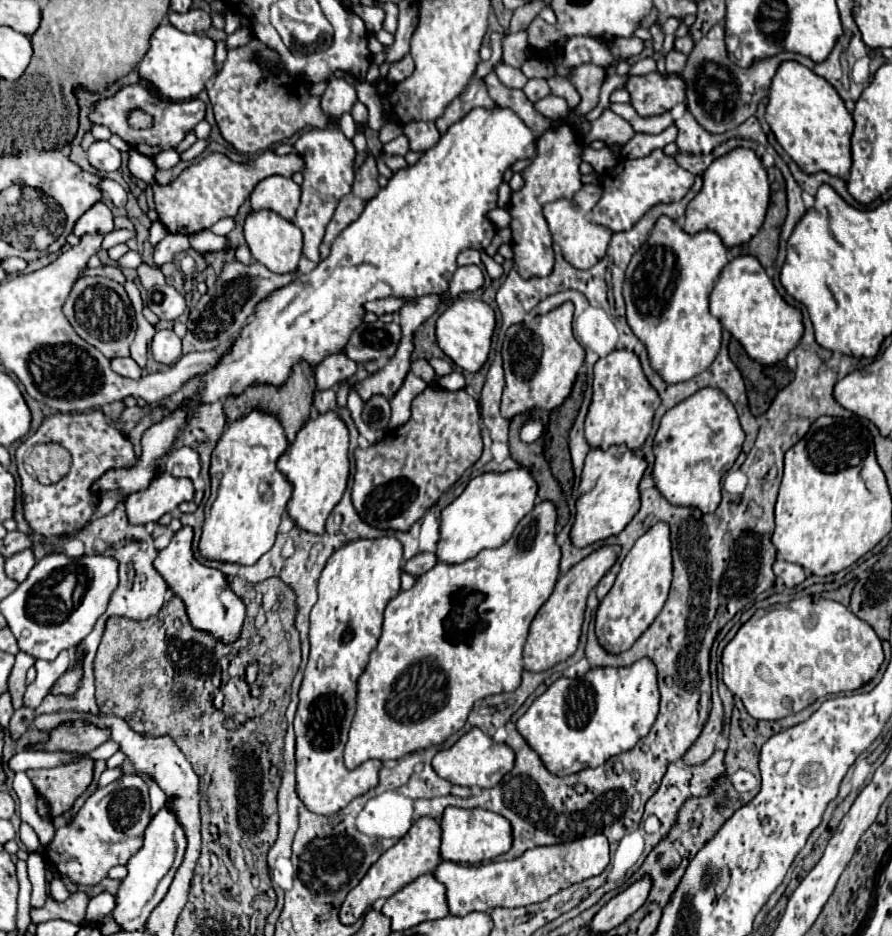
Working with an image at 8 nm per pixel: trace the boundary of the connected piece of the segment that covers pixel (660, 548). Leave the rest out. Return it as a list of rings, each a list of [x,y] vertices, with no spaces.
[[[657,523],[645,535],[641,535],[627,553],[627,557],[623,559],[615,585],[599,603],[595,615],[595,633],[599,643],[607,651],[621,653],[629,649],[641,637],[641,633],[655,621],[657,613],[663,609],[663,603],[667,601],[669,595],[671,571],[673,571],[669,533],[671,531],[667,523]]]

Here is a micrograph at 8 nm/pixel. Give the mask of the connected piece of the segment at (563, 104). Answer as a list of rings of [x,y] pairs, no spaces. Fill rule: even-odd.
[[[549,95],[541,101],[535,103],[535,109],[539,113],[543,113],[545,117],[557,121],[557,117],[567,117],[569,115],[569,107],[567,107],[567,101],[563,97],[555,97],[555,95]]]

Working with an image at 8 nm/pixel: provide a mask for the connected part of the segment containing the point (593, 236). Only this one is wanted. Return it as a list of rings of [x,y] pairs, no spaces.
[[[583,185],[573,195],[573,199],[559,199],[559,201],[547,203],[543,207],[543,215],[549,223],[553,241],[561,247],[561,253],[563,253],[565,261],[569,261],[575,269],[591,269],[599,259],[603,259],[603,255],[607,251],[607,245],[609,245],[609,239],[613,235],[611,229],[607,229],[603,225],[597,225],[597,223],[591,223],[587,219],[589,211],[599,201],[599,197],[601,197],[601,187],[599,185]]]

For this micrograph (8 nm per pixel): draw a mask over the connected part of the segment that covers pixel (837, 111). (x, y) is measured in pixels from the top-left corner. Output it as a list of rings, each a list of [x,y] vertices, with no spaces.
[[[781,61],[771,81],[765,119],[775,133],[777,143],[793,161],[797,161],[797,165],[801,165],[801,169],[805,169],[805,173],[827,171],[829,175],[847,179],[855,123],[839,93],[823,77],[799,61]]]

